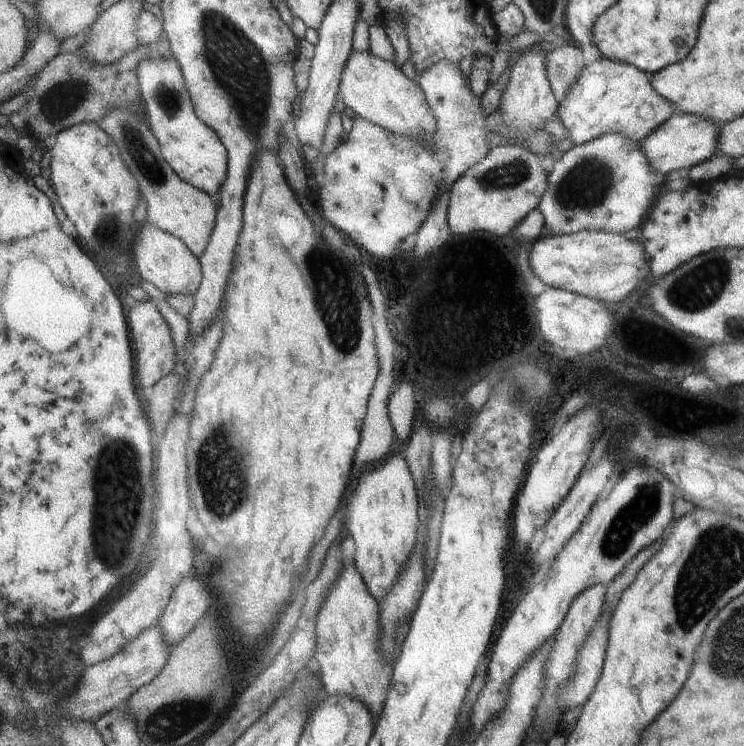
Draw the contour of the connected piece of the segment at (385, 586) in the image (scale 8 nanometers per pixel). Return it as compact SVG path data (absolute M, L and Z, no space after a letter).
M391 456L385 466L363 472L359 486L347 502L347 528L353 534L355 544L353 562L377 604L381 604L401 582L405 568L409 568L409 556L417 550L417 540L420 539L419 500L408 460Z

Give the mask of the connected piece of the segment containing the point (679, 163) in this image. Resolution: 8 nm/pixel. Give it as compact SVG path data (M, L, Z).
M677 114L671 115L663 126L640 141L639 146L641 146L641 152L648 156L653 172L656 172L662 180L669 172L687 170L715 156L718 138L719 128L713 124L712 120L705 120L700 116L689 116L689 114Z

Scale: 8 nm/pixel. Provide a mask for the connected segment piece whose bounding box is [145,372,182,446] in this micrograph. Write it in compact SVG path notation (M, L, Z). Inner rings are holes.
M180 372L168 374L149 392L145 393L149 407L149 420L153 420L153 444L159 446L167 427L177 412L176 402L182 391Z

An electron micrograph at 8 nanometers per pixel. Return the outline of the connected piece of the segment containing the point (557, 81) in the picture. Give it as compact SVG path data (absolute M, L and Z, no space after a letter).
M566 41L562 46L555 47L546 57L549 82L556 93L556 99L563 104L584 71L585 54L581 48L569 46Z

